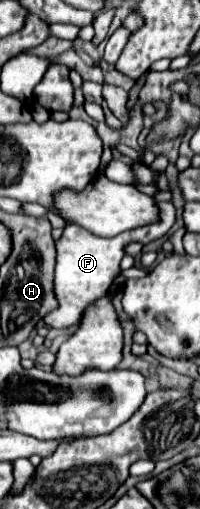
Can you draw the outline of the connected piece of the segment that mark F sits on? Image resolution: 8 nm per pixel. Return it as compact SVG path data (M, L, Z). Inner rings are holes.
M156 203L162 205L162 215L156 223L136 227L136 231L124 231L112 239L102 239L98 235L92 235L90 231L84 231L82 227L68 225L62 233L62 237L56 241L58 251L58 263L56 263L56 277L54 277L54 293L58 299L58 309L48 313L44 317L44 323L54 329L66 329L72 325L78 325L84 311L96 303L102 295L108 293L112 281L120 273L120 259L124 257L124 245L126 243L138 242L143 245L162 237L168 233L176 219L176 209L172 203Z

